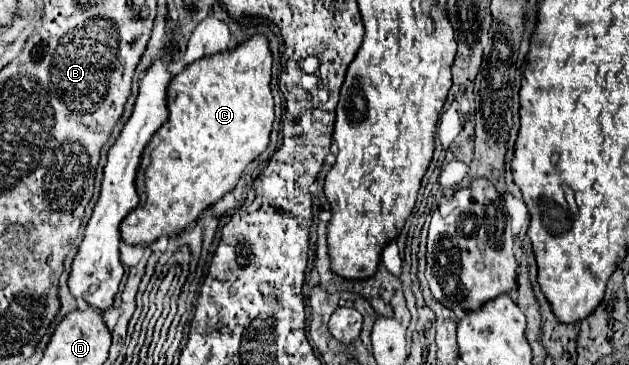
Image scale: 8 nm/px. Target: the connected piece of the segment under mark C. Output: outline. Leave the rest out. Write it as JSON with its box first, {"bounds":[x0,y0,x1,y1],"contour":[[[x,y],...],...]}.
{"bounds":[120,36,274,246],"contour":[[[252,36],[232,52],[218,52],[210,58],[202,58],[186,66],[168,86],[168,120],[146,144],[146,158],[150,158],[142,186],[144,200],[132,210],[120,224],[122,242],[130,246],[156,242],[160,236],[176,236],[192,226],[200,214],[210,208],[224,194],[232,192],[240,180],[244,168],[260,156],[268,142],[274,122],[274,100],[270,92],[270,68],[272,54],[266,36]]]}

